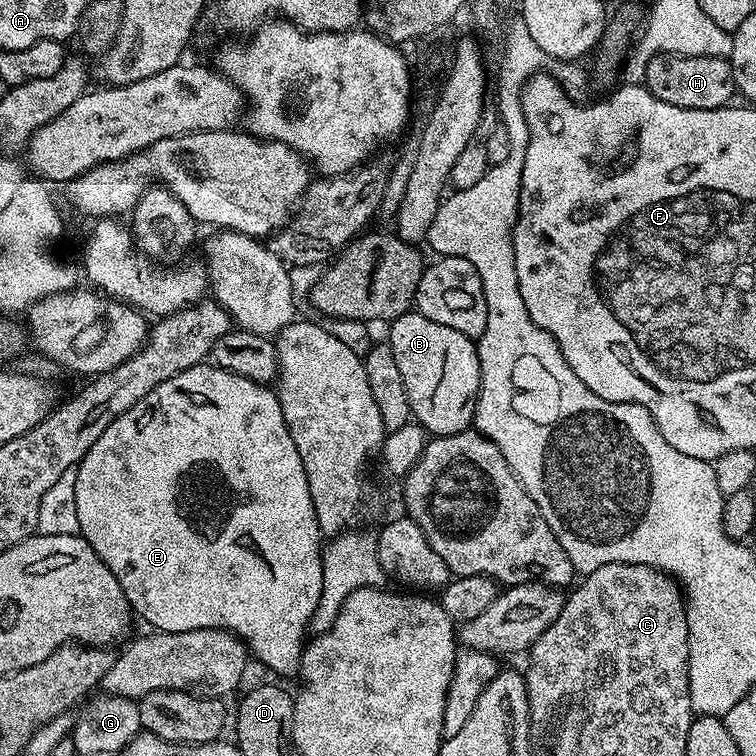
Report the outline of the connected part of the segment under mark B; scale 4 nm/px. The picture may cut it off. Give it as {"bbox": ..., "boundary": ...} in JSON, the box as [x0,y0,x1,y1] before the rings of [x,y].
{"bbox":[386,310,480,437],"boundary":[[[415,310],[402,313],[391,321],[389,328],[392,329],[386,343],[394,350],[415,423],[433,437],[469,431],[476,418],[476,399],[480,393],[477,341],[458,334],[458,330],[450,330],[450,326],[430,322],[430,318]]]}

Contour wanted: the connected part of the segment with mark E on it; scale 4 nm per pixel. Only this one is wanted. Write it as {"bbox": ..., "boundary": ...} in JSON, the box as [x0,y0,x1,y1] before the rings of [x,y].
{"bbox":[74,362,324,677],"boundary":[[[211,362],[195,364],[190,370],[182,370],[182,374],[174,374],[174,378],[170,378],[154,390],[150,390],[150,394],[146,394],[146,398],[134,402],[134,406],[130,406],[130,410],[126,410],[126,414],[114,418],[114,422],[110,422],[110,426],[106,426],[106,430],[102,430],[102,438],[98,438],[98,442],[94,442],[94,446],[90,446],[90,450],[74,469],[76,473],[74,506],[78,506],[79,535],[83,536],[86,542],[90,542],[94,554],[98,554],[98,558],[102,558],[102,562],[106,562],[106,566],[110,566],[110,574],[114,574],[114,578],[118,578],[118,582],[126,594],[129,609],[139,619],[141,616],[149,624],[147,626],[149,629],[157,632],[185,632],[186,630],[202,630],[203,628],[225,628],[226,631],[240,637],[247,644],[249,653],[255,659],[257,656],[270,671],[277,672],[280,676],[295,677],[300,671],[300,658],[302,645],[306,640],[304,632],[306,633],[308,628],[308,619],[314,614],[314,606],[318,606],[318,598],[322,598],[322,562],[324,561],[322,543],[320,544],[322,533],[318,526],[318,514],[314,514],[314,502],[310,498],[310,482],[306,482],[306,470],[302,466],[302,458],[298,458],[298,446],[294,446],[294,438],[290,438],[290,430],[286,426],[286,418],[282,414],[280,397],[273,389],[272,392],[270,389],[271,387],[255,384],[250,378],[242,378],[238,374],[227,372],[225,368],[218,368]]]}

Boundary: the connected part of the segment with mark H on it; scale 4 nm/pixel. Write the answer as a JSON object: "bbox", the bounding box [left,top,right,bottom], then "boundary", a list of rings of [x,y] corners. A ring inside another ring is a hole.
{"bbox":[643,52,737,110],"boundary":[[[661,52],[646,66],[643,83],[648,91],[670,106],[690,110],[727,108],[737,95],[731,59],[722,56],[680,56],[677,52]]]}

